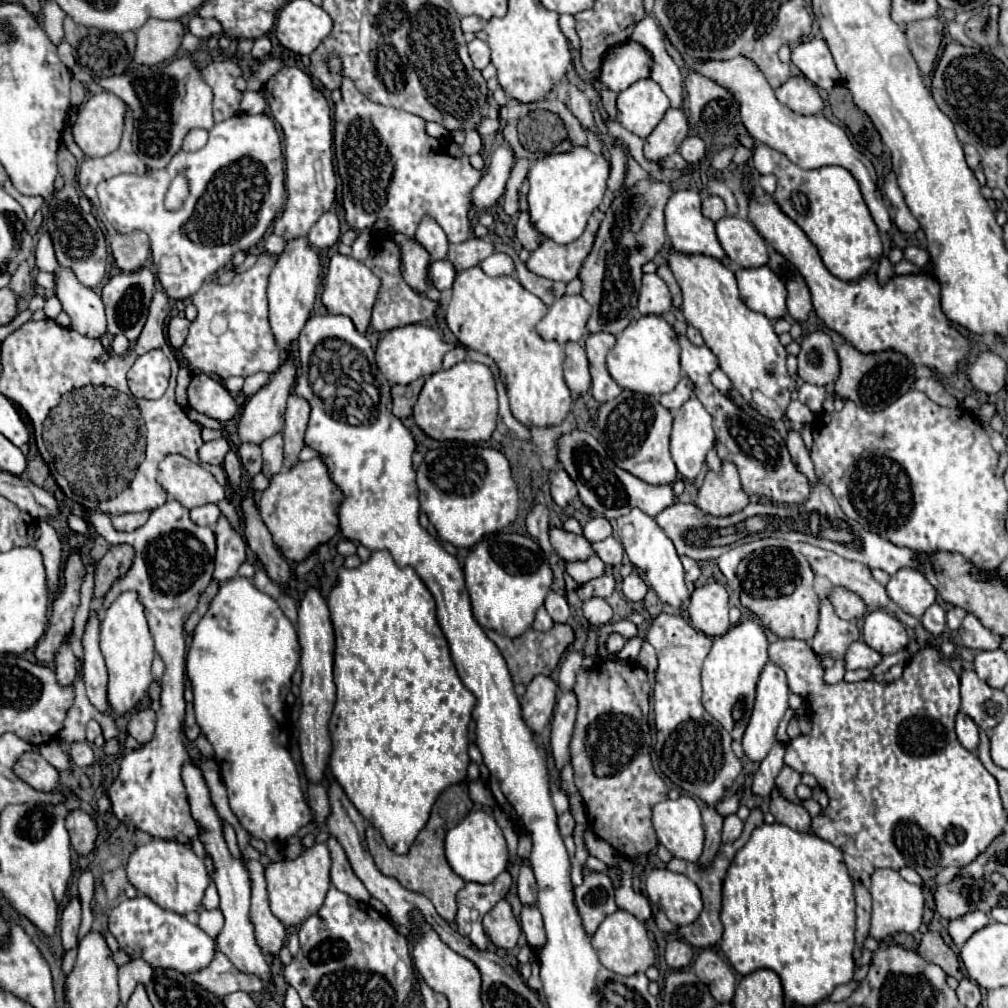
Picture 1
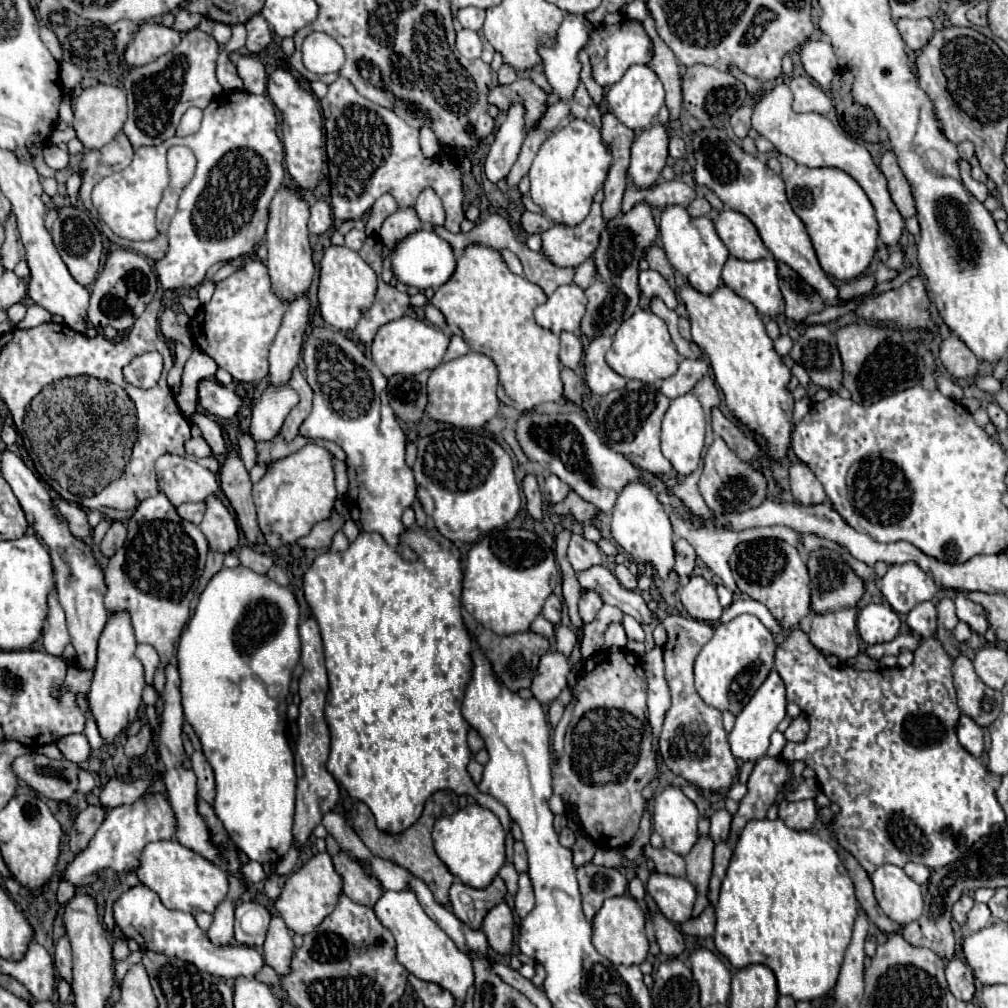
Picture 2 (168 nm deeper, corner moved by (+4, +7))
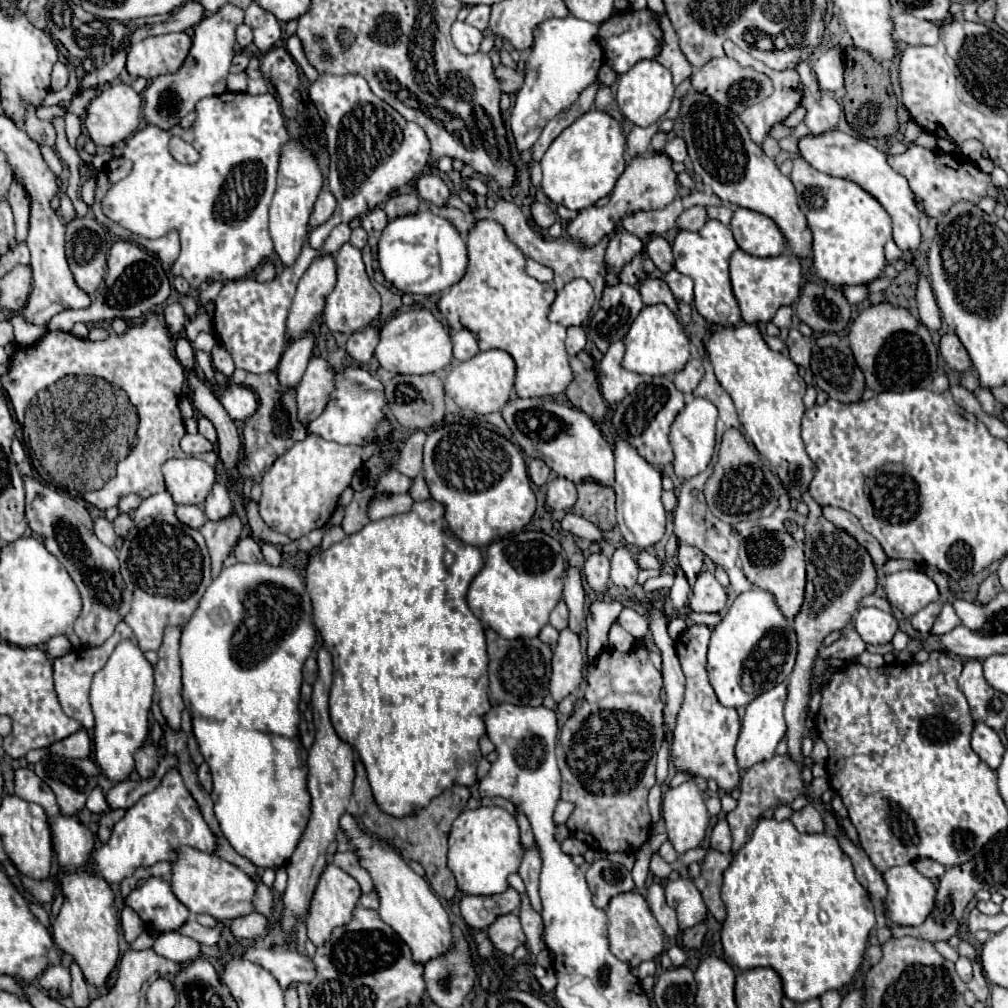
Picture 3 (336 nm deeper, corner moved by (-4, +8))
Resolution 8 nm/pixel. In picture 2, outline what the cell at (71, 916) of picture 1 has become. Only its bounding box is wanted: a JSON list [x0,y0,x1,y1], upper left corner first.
[54,936,72,984]

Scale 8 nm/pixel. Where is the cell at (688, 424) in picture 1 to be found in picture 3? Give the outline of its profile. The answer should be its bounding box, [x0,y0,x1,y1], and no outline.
[670,397,716,479]

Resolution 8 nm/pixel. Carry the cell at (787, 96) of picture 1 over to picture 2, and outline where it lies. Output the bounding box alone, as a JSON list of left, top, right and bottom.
[788,76,832,116]

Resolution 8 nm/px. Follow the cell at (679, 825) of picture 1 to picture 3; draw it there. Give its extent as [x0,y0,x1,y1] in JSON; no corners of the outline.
[662,781,710,855]

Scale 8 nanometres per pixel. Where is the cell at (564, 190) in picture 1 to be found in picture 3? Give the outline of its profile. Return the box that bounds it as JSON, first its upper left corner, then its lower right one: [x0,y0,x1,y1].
[542,111,624,211]

